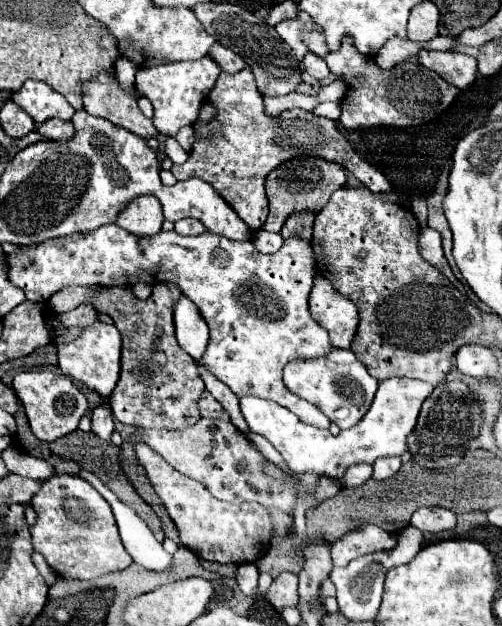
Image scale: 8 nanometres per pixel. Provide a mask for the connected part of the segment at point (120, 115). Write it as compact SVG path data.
M100 73L84 89L84 109L94 117L104 117L118 127L124 127L144 139L156 139L158 131L152 121L142 115L136 105L140 95L136 91L124 91L116 83L114 75Z

